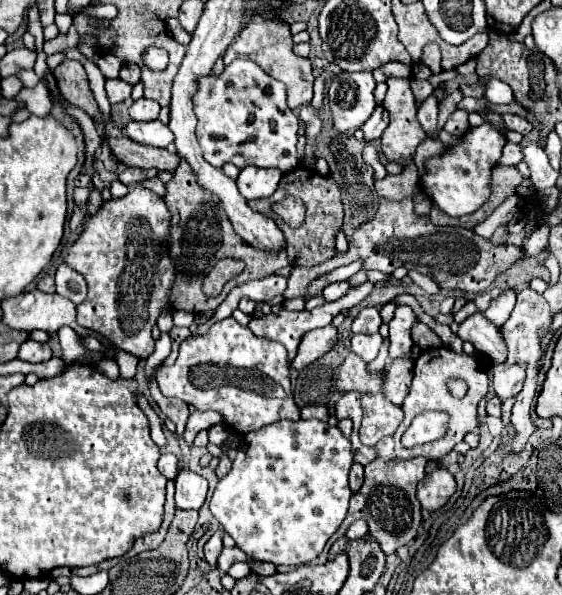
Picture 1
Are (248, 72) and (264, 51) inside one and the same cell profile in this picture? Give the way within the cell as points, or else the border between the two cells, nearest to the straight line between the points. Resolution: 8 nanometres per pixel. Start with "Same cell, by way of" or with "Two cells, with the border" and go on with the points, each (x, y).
Two cells, with the border (225, 64), (231, 64), (237, 57), (253, 61), (267, 75), (285, 84), (287, 104), (292, 111), (296, 111)

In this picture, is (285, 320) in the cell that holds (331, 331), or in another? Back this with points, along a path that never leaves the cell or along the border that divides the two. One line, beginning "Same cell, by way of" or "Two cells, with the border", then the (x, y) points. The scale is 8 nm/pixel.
Two cells, with the border (290, 362), (293, 362), (293, 359), (295, 359), (302, 338), (309, 331), (312, 331), (316, 328), (326, 327), (331, 324)

